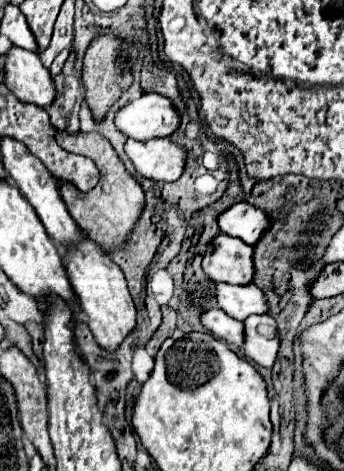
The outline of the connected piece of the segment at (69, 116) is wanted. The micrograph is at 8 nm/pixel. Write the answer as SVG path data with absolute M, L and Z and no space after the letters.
M68 58L62 72L54 78L56 98L50 106L46 106L50 122L56 130L78 132L78 110L84 102L84 94L80 94L78 90L78 80L74 78L74 64L76 58Z

